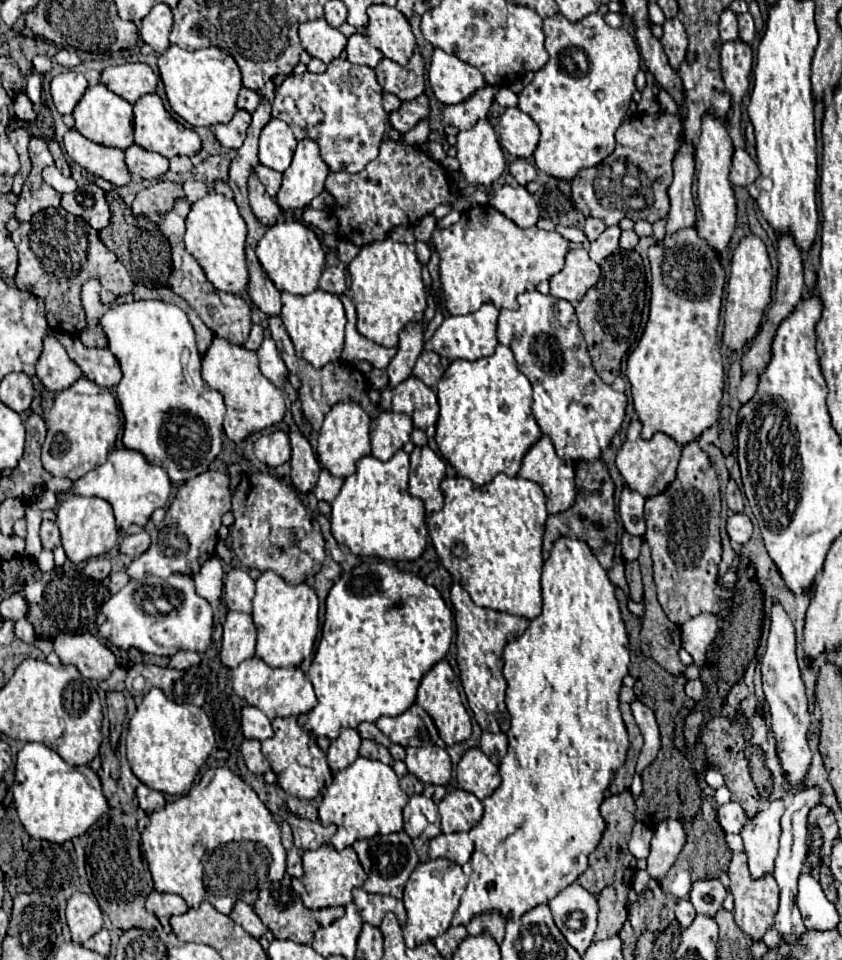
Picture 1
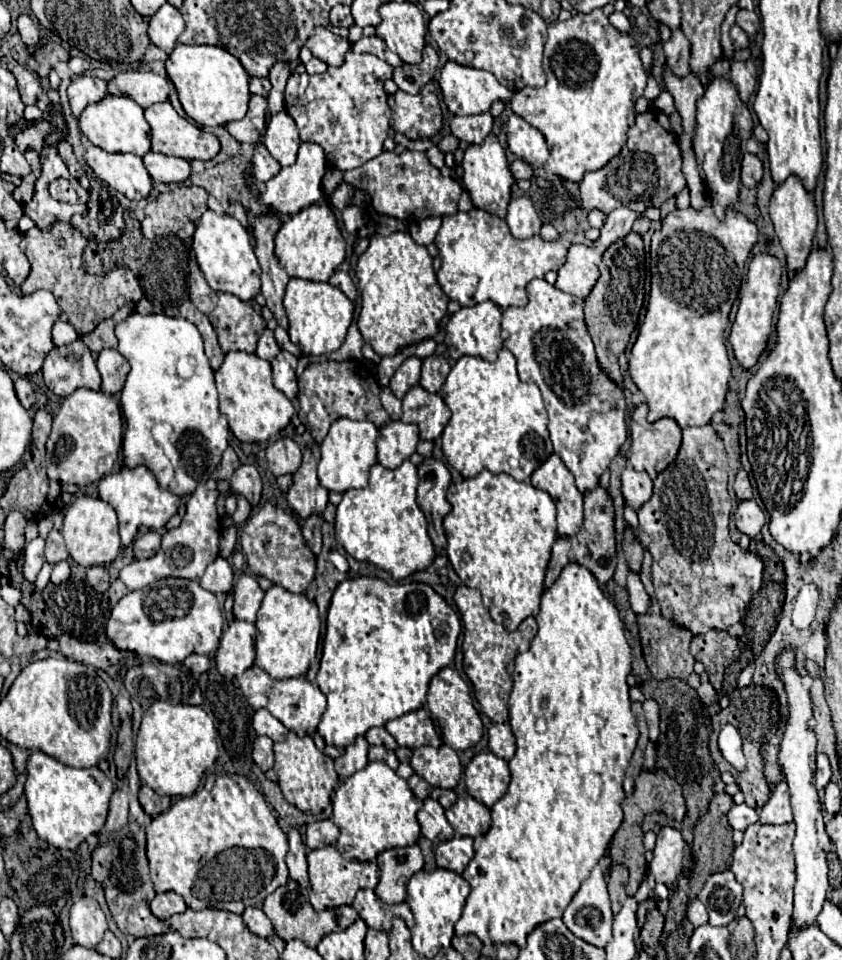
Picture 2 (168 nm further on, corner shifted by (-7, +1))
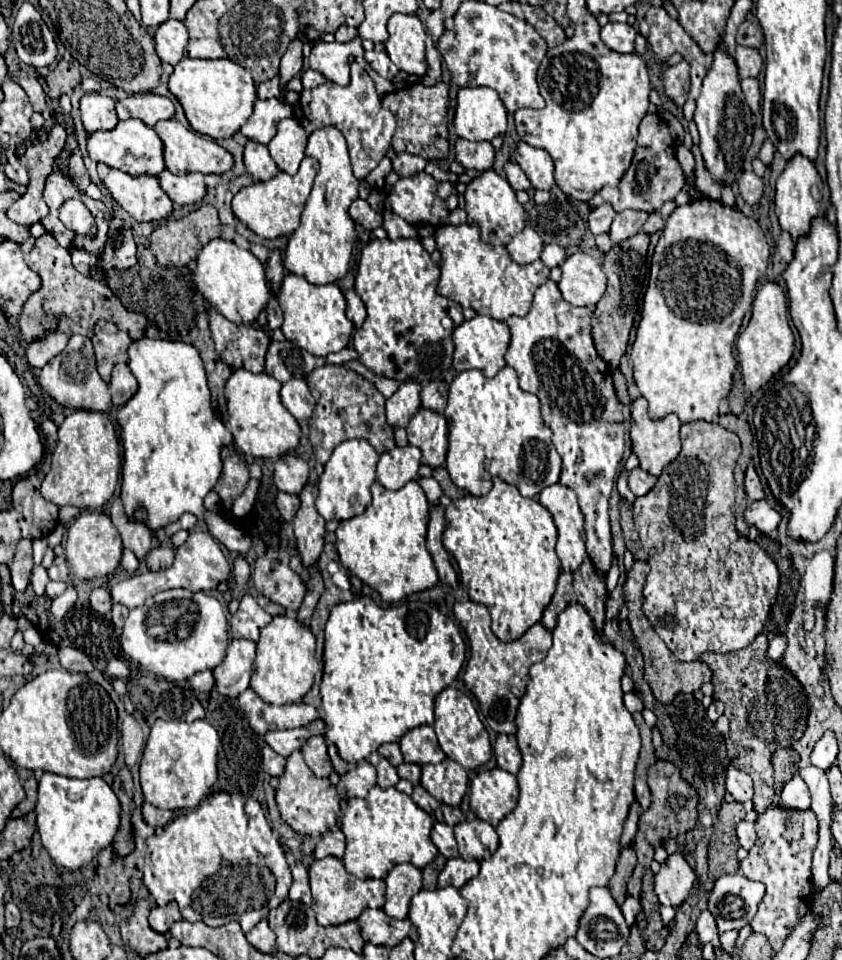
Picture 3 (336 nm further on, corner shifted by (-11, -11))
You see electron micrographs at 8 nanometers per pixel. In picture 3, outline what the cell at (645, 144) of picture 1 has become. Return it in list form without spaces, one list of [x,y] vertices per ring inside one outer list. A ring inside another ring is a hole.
[[[648,113],[640,123],[640,135],[638,135],[638,145],[636,145],[632,165],[628,167],[628,171],[624,173],[624,177],[620,179],[620,183],[616,187],[602,187],[588,201],[588,207],[596,209],[596,207],[608,203],[608,205],[612,205],[612,209],[616,213],[620,213],[624,209],[636,209],[636,211],[644,211],[644,213],[660,211],[662,205],[666,201],[672,201],[686,183],[680,163],[674,157],[674,149],[676,149],[676,141],[672,139],[666,121],[658,113]]]

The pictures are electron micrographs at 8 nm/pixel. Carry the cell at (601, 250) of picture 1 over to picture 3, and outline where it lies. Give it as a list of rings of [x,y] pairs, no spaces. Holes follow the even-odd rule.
[[[622,211],[614,217],[614,223],[610,227],[610,239],[612,243],[622,243],[630,237],[634,237],[636,233],[640,233],[642,225],[646,223],[646,217],[648,213],[642,213],[642,211]]]

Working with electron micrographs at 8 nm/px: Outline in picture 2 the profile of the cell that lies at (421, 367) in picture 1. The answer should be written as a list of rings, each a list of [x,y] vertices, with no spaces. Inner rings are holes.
[[[432,355],[432,357],[426,357],[426,359],[422,361],[420,387],[424,387],[424,389],[430,391],[430,393],[438,393],[438,391],[442,389],[442,385],[444,385],[444,379],[446,379],[444,369],[440,371],[440,363],[442,363],[442,361],[438,361],[438,359],[440,359],[440,357]]]

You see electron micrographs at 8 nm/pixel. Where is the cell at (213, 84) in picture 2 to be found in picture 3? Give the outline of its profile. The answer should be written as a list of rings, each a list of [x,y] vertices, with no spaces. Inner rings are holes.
[[[184,57],[170,75],[170,93],[180,101],[186,111],[186,119],[192,129],[212,139],[228,139],[240,131],[240,127],[252,115],[256,101],[256,85],[250,71],[242,69],[230,59],[190,59]]]

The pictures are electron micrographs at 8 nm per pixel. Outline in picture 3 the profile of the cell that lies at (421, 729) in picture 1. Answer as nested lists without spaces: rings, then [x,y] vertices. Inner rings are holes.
[[[420,725],[410,729],[400,739],[400,749],[404,755],[404,761],[426,765],[426,763],[440,763],[446,755],[440,749],[436,741],[436,733],[430,725]]]

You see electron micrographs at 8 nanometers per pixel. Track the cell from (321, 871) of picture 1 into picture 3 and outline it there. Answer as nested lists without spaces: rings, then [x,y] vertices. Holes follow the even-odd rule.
[[[324,857],[320,861],[314,861],[310,865],[310,887],[312,887],[312,897],[314,897],[314,911],[316,919],[320,925],[328,927],[328,925],[340,925],[352,919],[358,919],[360,913],[364,909],[381,909],[382,907],[368,907],[368,901],[372,897],[370,893],[370,883],[384,883],[384,903],[385,903],[385,882],[383,879],[367,879],[362,880],[350,873],[346,873],[344,863],[338,857]]]

